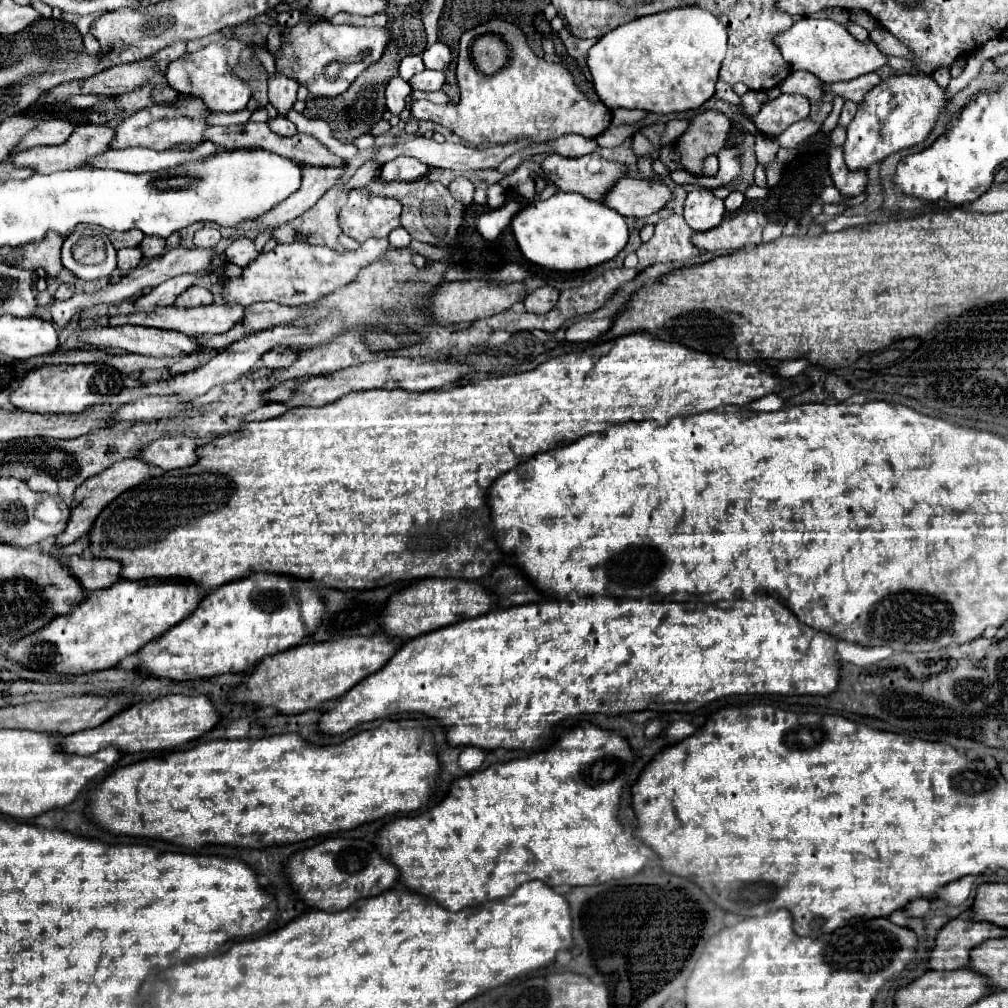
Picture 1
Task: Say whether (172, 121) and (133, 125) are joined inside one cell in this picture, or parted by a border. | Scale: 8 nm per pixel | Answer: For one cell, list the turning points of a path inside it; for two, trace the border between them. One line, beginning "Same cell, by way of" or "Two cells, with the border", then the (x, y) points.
Same cell, by way of (136, 139)

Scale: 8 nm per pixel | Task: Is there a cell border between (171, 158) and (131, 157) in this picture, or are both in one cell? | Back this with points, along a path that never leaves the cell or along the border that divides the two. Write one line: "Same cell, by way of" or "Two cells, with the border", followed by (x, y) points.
Same cell, by way of (151, 163)

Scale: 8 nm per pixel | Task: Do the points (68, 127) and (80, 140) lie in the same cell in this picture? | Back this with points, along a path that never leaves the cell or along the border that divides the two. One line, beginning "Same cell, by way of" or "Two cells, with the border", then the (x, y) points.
Two cells, with the border (17, 151), (27, 150), (34, 146), (59, 146), (70, 139), (77, 125)

